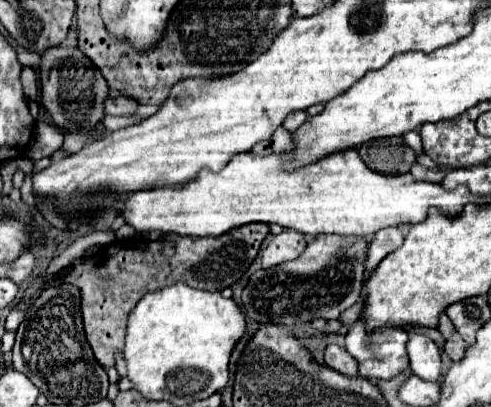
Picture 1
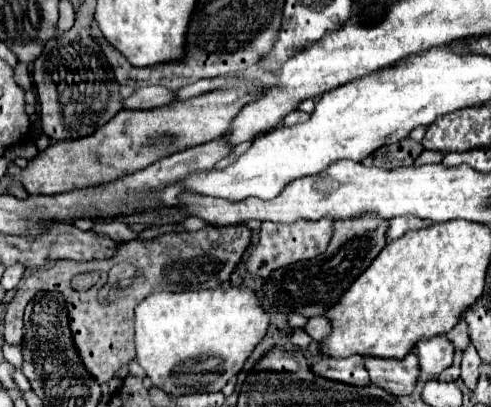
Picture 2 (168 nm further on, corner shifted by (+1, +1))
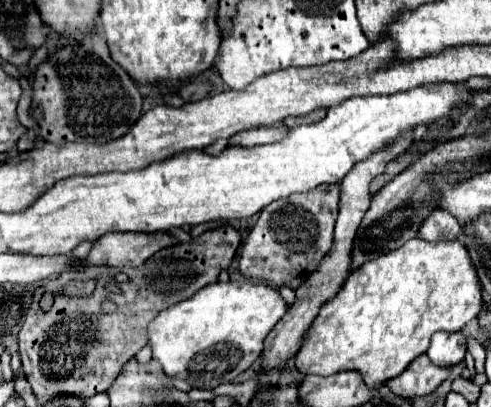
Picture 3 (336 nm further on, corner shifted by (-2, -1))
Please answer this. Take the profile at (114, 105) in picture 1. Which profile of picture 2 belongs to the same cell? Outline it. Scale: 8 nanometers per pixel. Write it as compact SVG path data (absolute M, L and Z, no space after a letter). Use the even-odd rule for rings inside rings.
M141 87L131 97L123 99L125 109L151 109L153 105L167 105L173 101L173 91L165 87Z

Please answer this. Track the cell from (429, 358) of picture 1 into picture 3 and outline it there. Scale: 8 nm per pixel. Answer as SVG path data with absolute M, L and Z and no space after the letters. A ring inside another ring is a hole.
M438 331L432 335L432 343L426 353L436 365L458 365L466 353L466 337L462 333Z

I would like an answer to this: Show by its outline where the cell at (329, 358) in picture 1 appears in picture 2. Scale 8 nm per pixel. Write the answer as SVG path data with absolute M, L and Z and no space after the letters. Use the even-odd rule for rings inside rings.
M351 355L343 359L335 357L323 357L317 365L313 365L313 371L319 371L319 375L327 379L337 379L343 383L355 383L355 385L367 385L369 375L363 367L363 357L361 355Z

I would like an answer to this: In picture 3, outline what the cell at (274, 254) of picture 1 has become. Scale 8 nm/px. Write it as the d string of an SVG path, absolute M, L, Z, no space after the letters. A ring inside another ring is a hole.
M320 185L308 193L294 193L262 209L240 255L240 271L248 279L266 281L274 287L288 285L298 289L300 283L318 267L334 241L334 223L338 217L340 185Z

